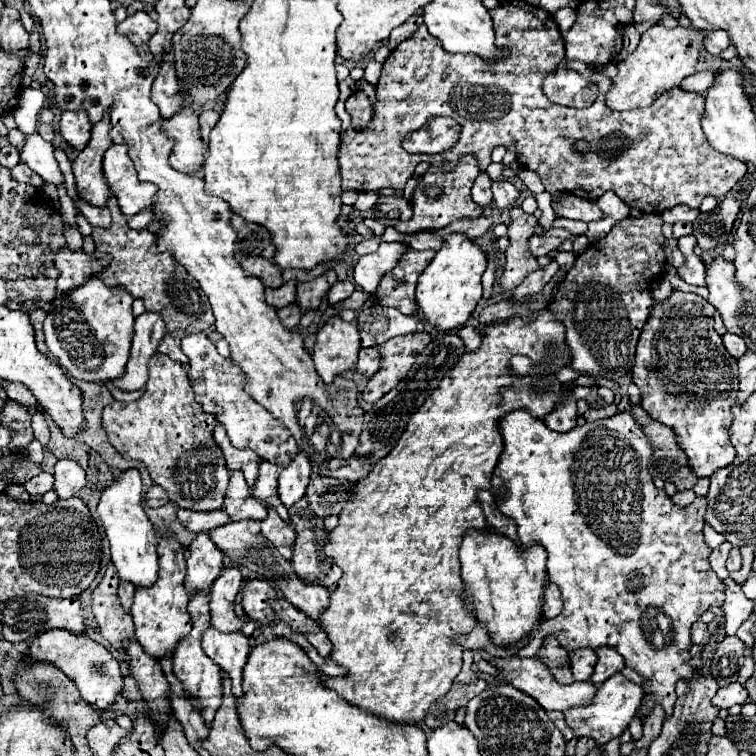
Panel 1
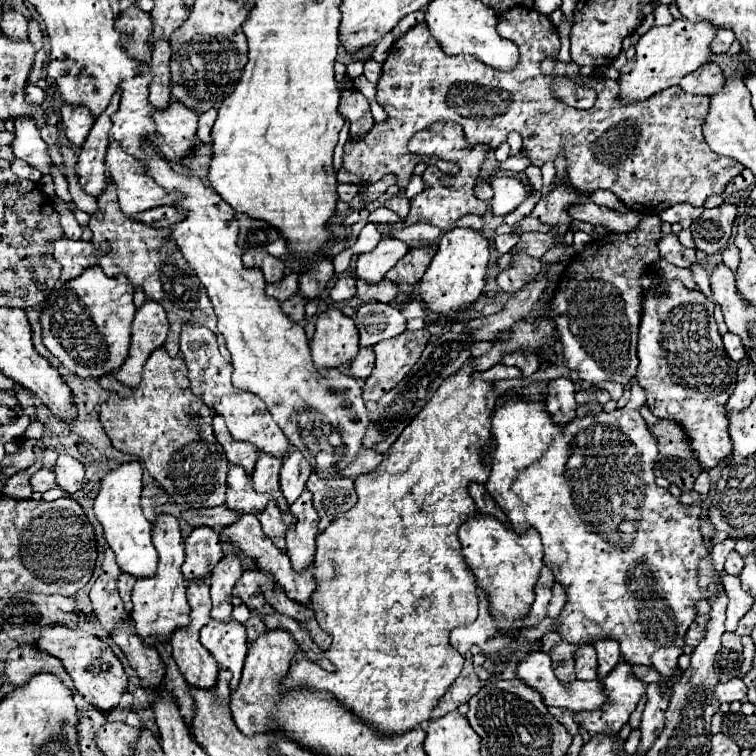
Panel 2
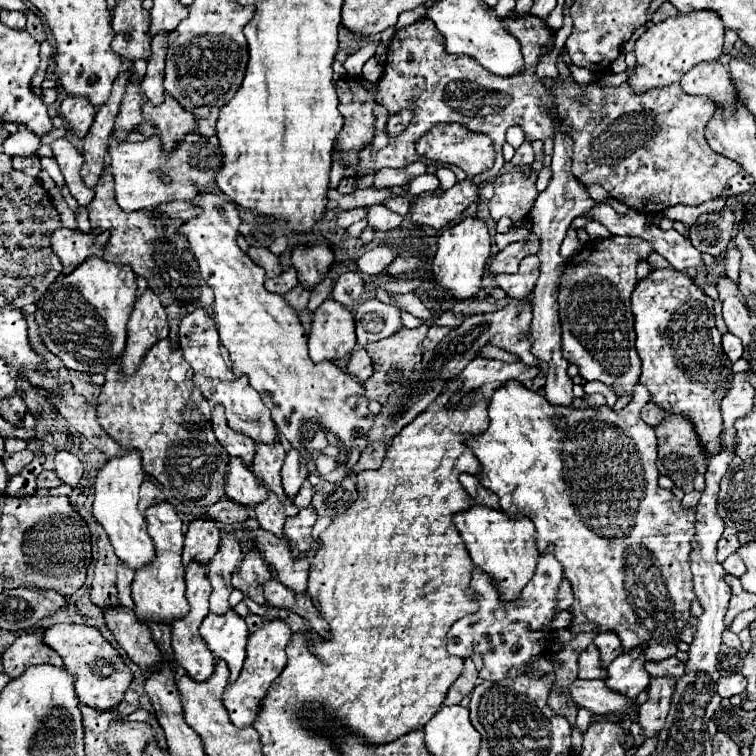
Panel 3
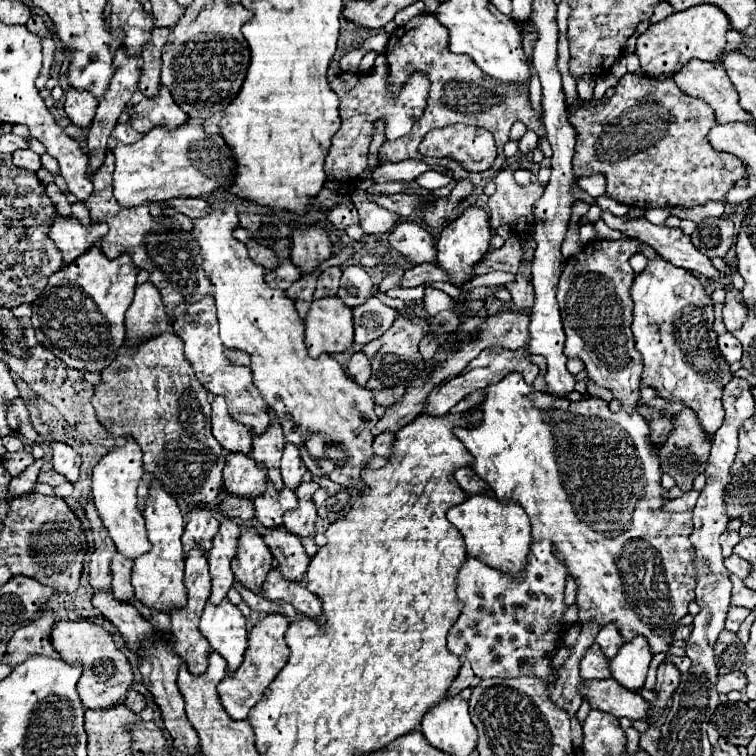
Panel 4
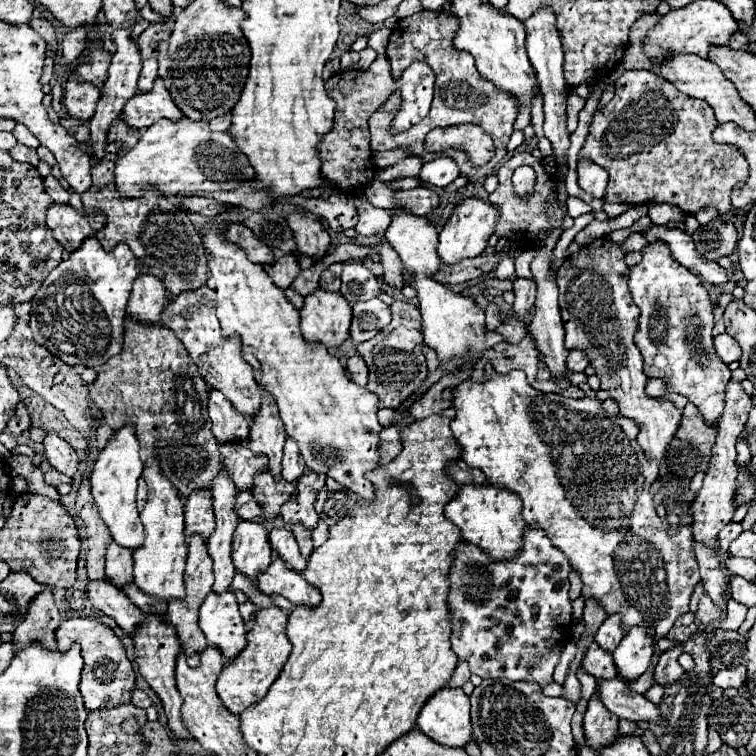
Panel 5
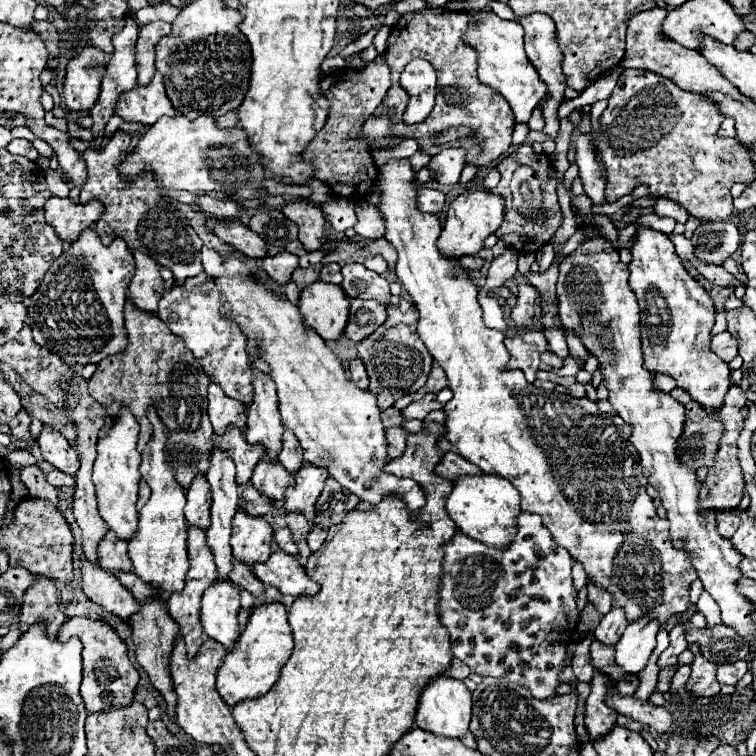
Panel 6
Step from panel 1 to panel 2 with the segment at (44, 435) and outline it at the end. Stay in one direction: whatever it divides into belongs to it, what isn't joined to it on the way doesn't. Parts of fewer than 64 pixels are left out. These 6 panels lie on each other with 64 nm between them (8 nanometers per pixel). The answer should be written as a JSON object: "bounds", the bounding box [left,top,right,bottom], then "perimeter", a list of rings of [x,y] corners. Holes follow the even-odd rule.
{"bounds":[24,419,44,440],"perimeter":[[[35,419],[34,421],[30,423],[28,428],[26,429],[26,434],[24,434],[24,439],[39,440],[43,437],[43,435],[44,435],[43,424],[39,420]]]}

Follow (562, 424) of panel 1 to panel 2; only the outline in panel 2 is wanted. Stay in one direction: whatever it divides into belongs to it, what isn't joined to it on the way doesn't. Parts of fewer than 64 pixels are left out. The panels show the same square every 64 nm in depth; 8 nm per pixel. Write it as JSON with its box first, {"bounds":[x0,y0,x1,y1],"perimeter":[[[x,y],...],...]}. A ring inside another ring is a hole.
{"bounds":[546,378,576,426],"perimeter":[[[558,378],[550,382],[550,394],[546,398],[546,412],[552,416],[554,424],[566,426],[576,418],[574,384],[570,378]]]}

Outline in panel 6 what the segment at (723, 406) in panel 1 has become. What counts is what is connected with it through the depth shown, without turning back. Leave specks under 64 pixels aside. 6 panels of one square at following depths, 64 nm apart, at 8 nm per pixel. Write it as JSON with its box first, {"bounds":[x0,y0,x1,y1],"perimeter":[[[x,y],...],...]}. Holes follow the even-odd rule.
{"bounds":[628,228,730,412],"perimeter":[[[650,228],[636,230],[636,242],[630,252],[634,260],[628,264],[628,284],[640,306],[644,368],[652,374],[672,376],[676,386],[686,390],[708,412],[720,410],[724,394],[730,388],[730,368],[710,350],[710,330],[716,314],[712,298],[686,272],[666,234]]]}

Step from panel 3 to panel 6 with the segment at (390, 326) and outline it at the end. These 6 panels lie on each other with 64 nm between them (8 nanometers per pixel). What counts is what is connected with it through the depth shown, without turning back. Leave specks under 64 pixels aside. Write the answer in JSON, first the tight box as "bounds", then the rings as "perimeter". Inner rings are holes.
{"bounds":[346,300,386,342],"perimeter":[[[350,300],[350,320],[346,336],[352,342],[360,342],[368,338],[380,324],[384,324],[386,318],[386,304],[378,300]]]}

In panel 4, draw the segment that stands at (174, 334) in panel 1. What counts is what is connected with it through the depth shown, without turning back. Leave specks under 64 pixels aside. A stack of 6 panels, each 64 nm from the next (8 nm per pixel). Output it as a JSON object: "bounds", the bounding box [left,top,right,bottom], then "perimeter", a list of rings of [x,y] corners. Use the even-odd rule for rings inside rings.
{"bounds":[86,154,210,322],"perimeter":[[[108,154],[106,162],[102,164],[102,168],[96,172],[94,176],[94,194],[88,198],[86,208],[90,210],[90,218],[92,224],[98,222],[106,222],[110,226],[108,236],[102,238],[102,252],[106,258],[118,258],[120,254],[130,254],[132,262],[136,268],[150,272],[150,282],[160,288],[162,294],[162,302],[166,306],[166,314],[170,316],[172,322],[172,314],[174,308],[178,304],[194,304],[198,300],[202,300],[204,296],[210,296],[210,280],[206,278],[206,272],[202,268],[202,260],[200,260],[200,252],[196,252],[196,240],[192,240],[192,220],[188,220],[186,216],[180,216],[178,212],[166,210],[162,204],[142,204],[136,208],[124,208],[116,202],[114,194],[112,194],[112,172],[114,172],[114,156]]]}

